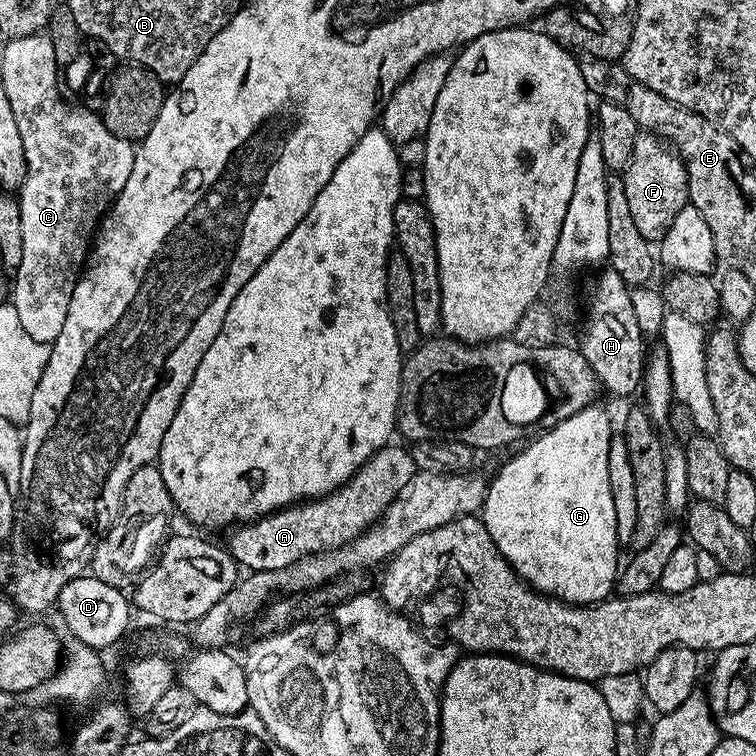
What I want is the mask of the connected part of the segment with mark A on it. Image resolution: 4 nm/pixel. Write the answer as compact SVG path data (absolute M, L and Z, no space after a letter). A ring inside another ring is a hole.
M396 442L378 449L365 464L361 464L360 469L336 491L330 495L317 498L315 500L305 500L294 504L290 508L280 508L268 516L262 516L259 520L253 520L247 524L242 524L231 529L232 537L226 541L226 547L232 553L232 557L241 569L253 572L277 572L283 568L289 568L292 564L297 564L302 558L314 556L318 552L329 552L335 548L341 548L343 544L348 544L354 538L358 538L365 530L372 527L385 510L394 502L396 495L410 482L410 478L416 475L418 469L411 451L406 447L399 448Z

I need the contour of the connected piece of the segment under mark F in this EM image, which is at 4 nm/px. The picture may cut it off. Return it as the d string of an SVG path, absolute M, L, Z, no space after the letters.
M640 134L634 142L634 154L630 154L630 162L622 175L630 215L634 217L642 238L650 242L663 240L666 230L670 230L670 222L678 218L678 210L682 210L690 202L688 175L683 160L661 137Z

